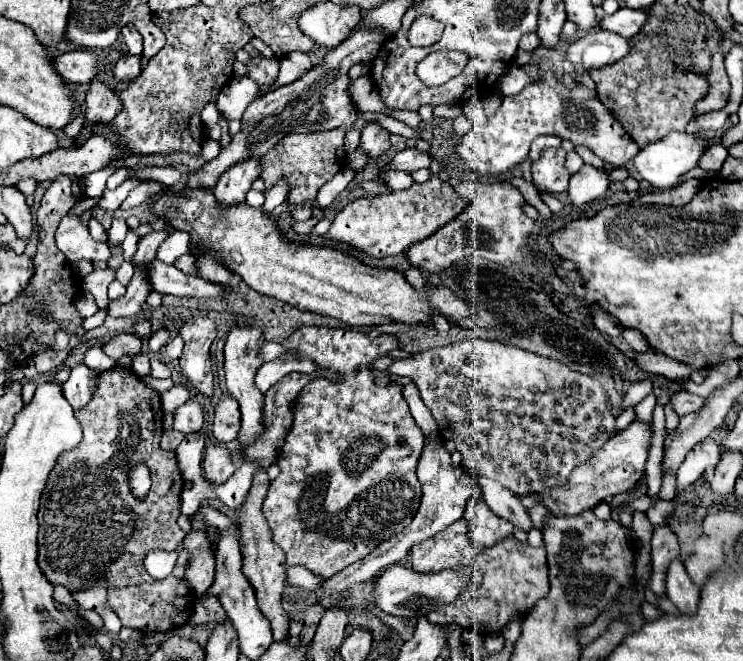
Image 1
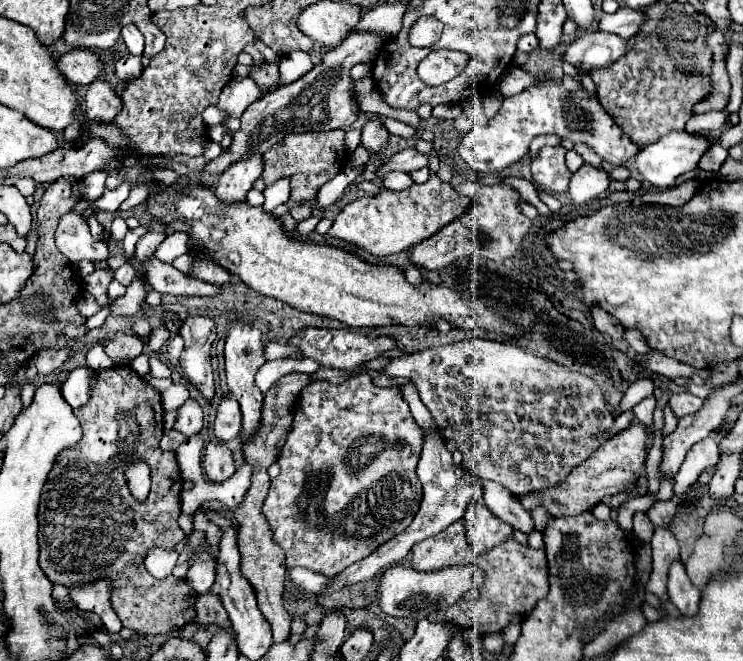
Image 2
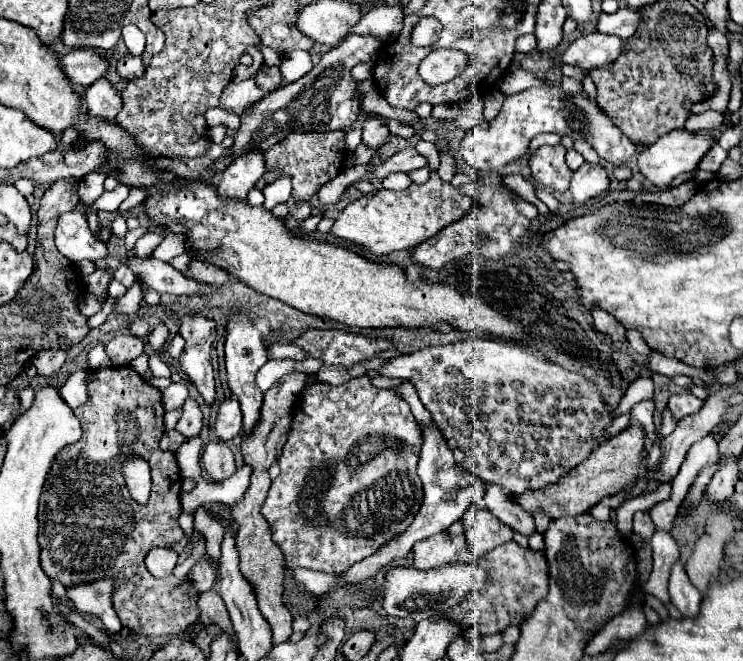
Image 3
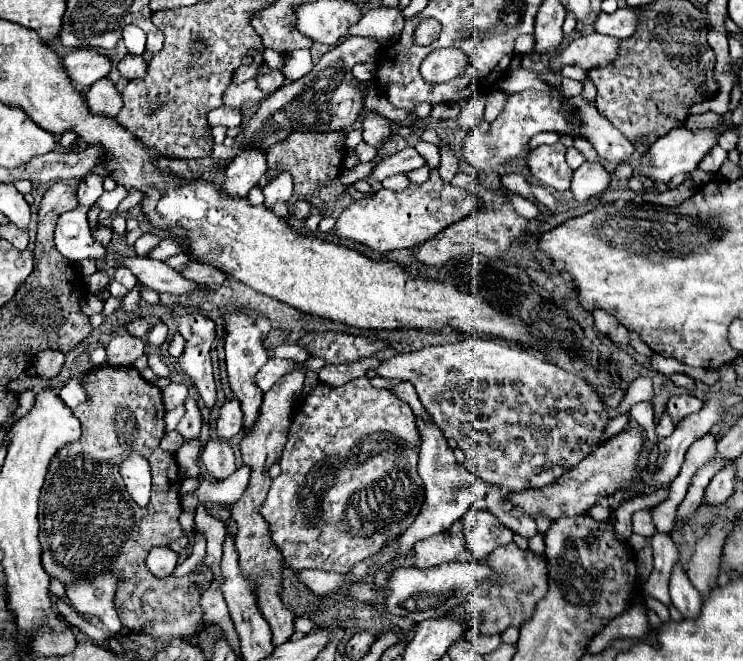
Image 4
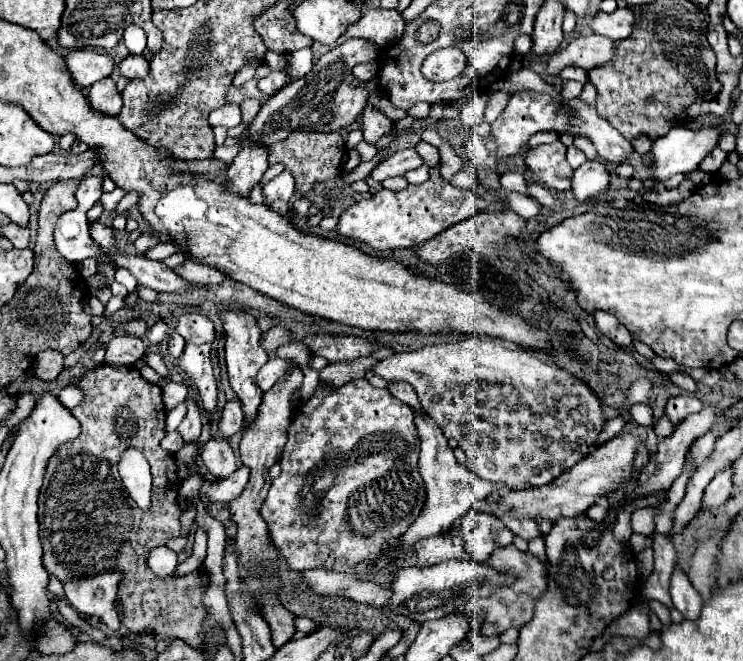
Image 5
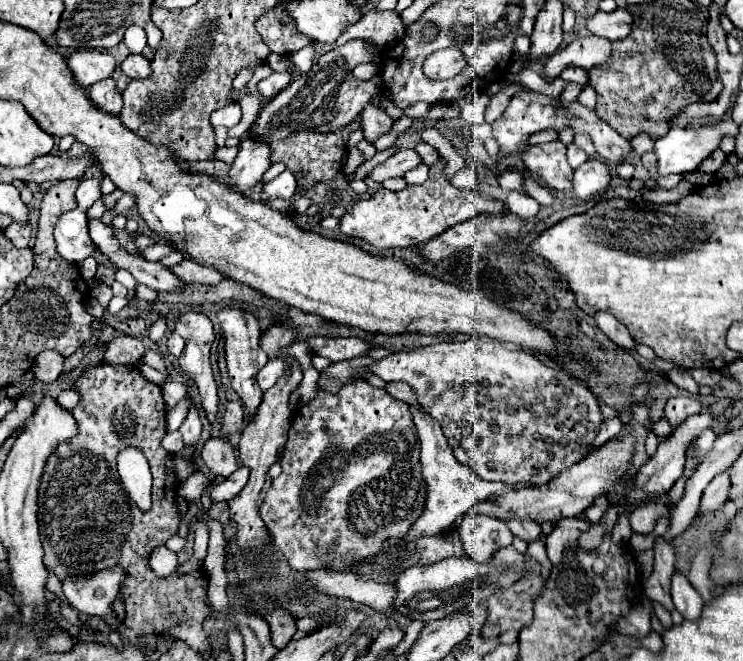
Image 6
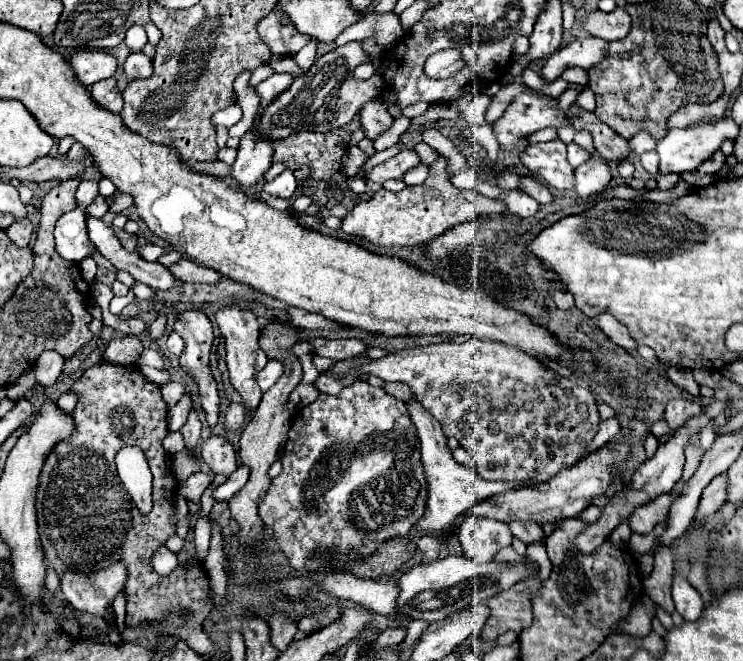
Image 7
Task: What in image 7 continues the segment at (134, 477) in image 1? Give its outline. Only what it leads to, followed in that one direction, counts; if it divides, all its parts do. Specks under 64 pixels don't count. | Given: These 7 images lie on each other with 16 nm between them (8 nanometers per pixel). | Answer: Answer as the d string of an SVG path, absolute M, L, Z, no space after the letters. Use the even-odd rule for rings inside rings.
M124 446L116 454L118 476L136 502L142 516L152 510L152 472L136 446Z

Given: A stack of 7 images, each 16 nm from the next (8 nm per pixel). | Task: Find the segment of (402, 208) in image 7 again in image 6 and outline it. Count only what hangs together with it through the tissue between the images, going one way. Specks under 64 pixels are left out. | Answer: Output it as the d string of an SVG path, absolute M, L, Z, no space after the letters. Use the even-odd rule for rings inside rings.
M440 158L434 166L430 166L430 176L420 186L408 186L402 192L378 190L370 200L356 202L350 212L346 212L340 220L340 230L348 236L362 238L376 248L394 248L394 246L418 246L446 232L448 228L470 220L478 214L496 214L506 206L500 200L490 200L480 196L478 192L460 190L450 184L444 174L444 160Z

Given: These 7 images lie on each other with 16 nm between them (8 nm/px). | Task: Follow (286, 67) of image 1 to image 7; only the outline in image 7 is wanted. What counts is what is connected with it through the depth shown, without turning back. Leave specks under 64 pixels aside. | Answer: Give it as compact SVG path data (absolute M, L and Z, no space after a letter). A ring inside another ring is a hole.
M312 38L312 40L308 42L308 46L306 46L306 48L302 48L302 52L294 56L294 60L296 60L304 70L308 70L308 68L314 64L318 44L320 44L320 40L318 40L318 38Z

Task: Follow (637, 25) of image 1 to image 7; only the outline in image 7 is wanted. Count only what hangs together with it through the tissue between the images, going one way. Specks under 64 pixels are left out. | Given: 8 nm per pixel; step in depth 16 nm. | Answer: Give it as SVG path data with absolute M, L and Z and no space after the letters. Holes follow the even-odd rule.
M614 8L610 14L594 10L584 16L582 28L602 40L620 40L630 32L630 16L624 8Z

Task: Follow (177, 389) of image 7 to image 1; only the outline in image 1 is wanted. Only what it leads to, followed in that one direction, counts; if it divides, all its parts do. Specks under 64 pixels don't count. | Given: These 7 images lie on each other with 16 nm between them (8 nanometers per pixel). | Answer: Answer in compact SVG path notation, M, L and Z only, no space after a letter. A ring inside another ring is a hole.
M175 384L171 389L161 395L161 406L164 413L174 412L179 406L190 399L188 389Z

